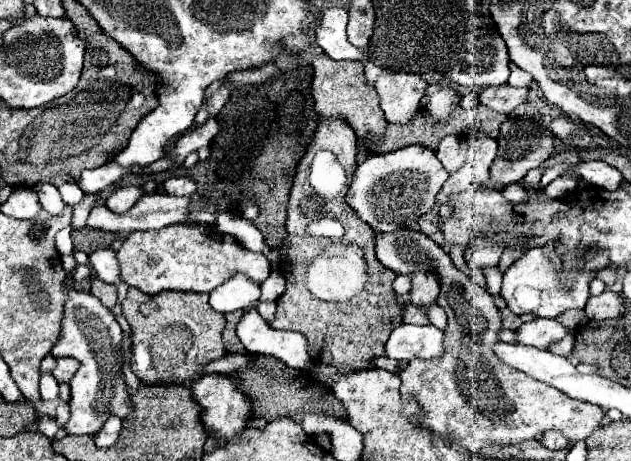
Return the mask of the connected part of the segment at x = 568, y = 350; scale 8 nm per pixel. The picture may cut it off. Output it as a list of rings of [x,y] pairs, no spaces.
[[[570,331],[570,333],[560,341],[560,343],[552,345],[552,349],[550,349],[550,351],[554,351],[556,355],[566,357],[566,359],[570,359],[574,365],[578,365],[578,359],[572,355],[572,345],[574,345],[574,331]]]

